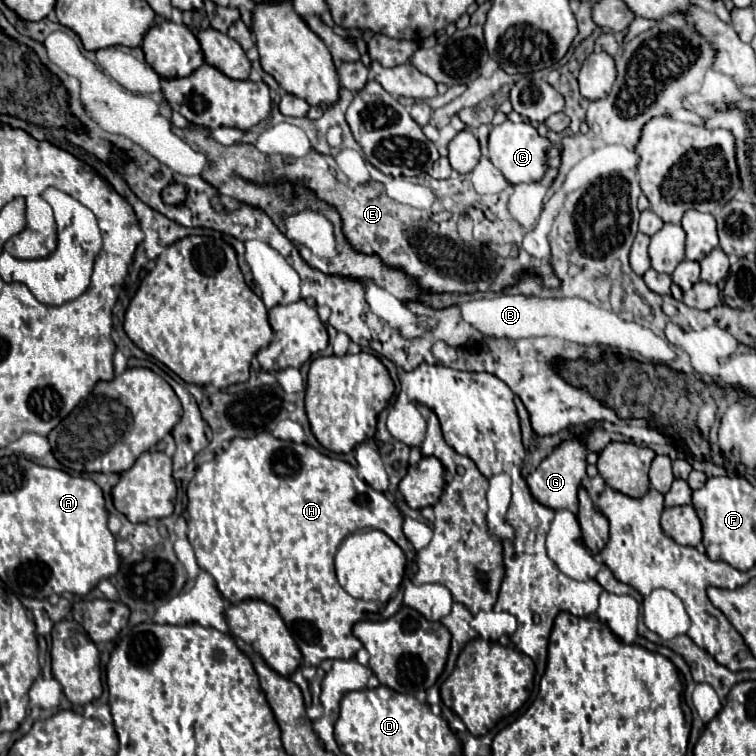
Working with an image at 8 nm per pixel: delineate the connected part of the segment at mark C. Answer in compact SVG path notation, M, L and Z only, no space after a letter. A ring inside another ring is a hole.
M507 120L501 126L493 126L491 134L489 134L489 160L493 162L493 166L497 170L501 170L501 174L511 184L539 182L547 172L547 160L549 160L547 152L549 152L549 148L551 148L549 138L539 136L537 130L527 122L513 124L511 120Z

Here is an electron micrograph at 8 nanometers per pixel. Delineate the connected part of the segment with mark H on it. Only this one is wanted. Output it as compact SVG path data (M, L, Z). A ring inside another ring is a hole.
M261 432L253 438L233 438L227 450L195 470L187 486L187 498L187 536L195 550L197 564L213 576L217 590L231 604L261 598L275 606L299 642L297 646L307 666L319 666L327 658L353 658L361 648L361 642L351 632L353 624L359 620L387 620L401 608L401 594L383 606L381 602L365 602L349 596L337 582L333 566L335 552L339 544L357 530L375 528L385 532L403 550L413 548L401 530L403 516L395 504L391 504L383 492L359 480L357 470L345 460L329 458L307 444L279 440L270 432Z

